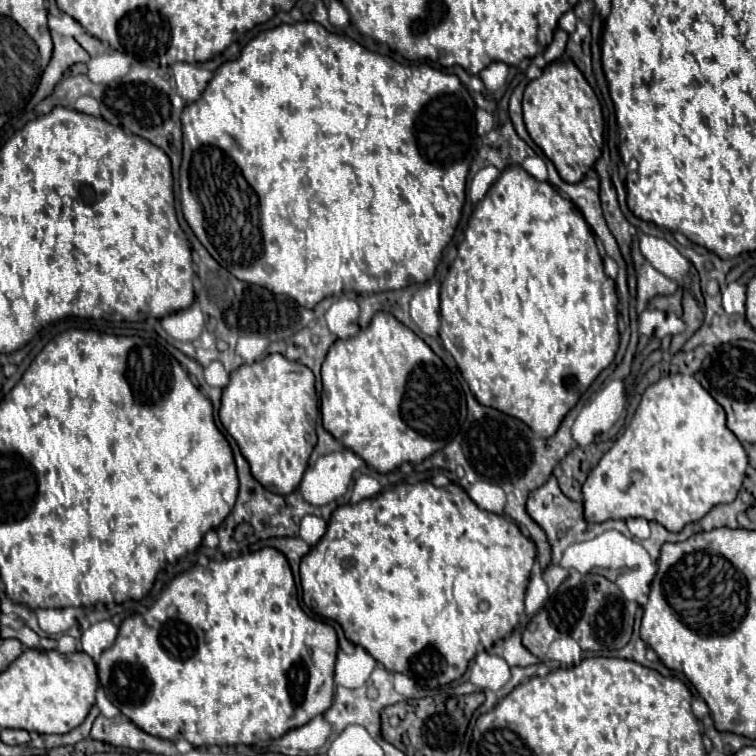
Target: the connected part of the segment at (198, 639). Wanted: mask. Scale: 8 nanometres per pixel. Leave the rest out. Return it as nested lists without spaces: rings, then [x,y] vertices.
[[[264,547],[254,553],[246,553],[240,557],[226,557],[222,561],[210,559],[206,567],[194,565],[190,571],[176,575],[162,591],[158,601],[140,615],[126,617],[120,625],[118,637],[112,647],[108,647],[100,661],[98,661],[98,679],[102,683],[102,689],[106,691],[106,697],[126,715],[132,723],[136,723],[142,731],[150,735],[160,735],[168,741],[186,739],[194,747],[228,747],[228,745],[252,745],[254,741],[268,741],[286,735],[290,729],[300,727],[314,719],[316,715],[322,715],[334,695],[334,663],[336,663],[336,651],[338,651],[338,639],[334,627],[322,621],[310,619],[298,605],[296,599],[296,583],[290,571],[290,565],[286,563],[286,557],[280,551],[274,551],[272,547]]]

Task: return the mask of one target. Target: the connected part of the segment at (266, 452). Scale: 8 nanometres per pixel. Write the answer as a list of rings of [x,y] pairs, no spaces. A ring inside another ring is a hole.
[[[270,353],[262,361],[252,365],[240,365],[230,373],[230,383],[222,391],[220,421],[224,429],[234,437],[242,455],[250,463],[252,475],[272,493],[292,493],[306,471],[308,457],[316,445],[316,417],[318,417],[318,395],[314,389],[314,373],[298,363],[288,361],[280,353]]]

